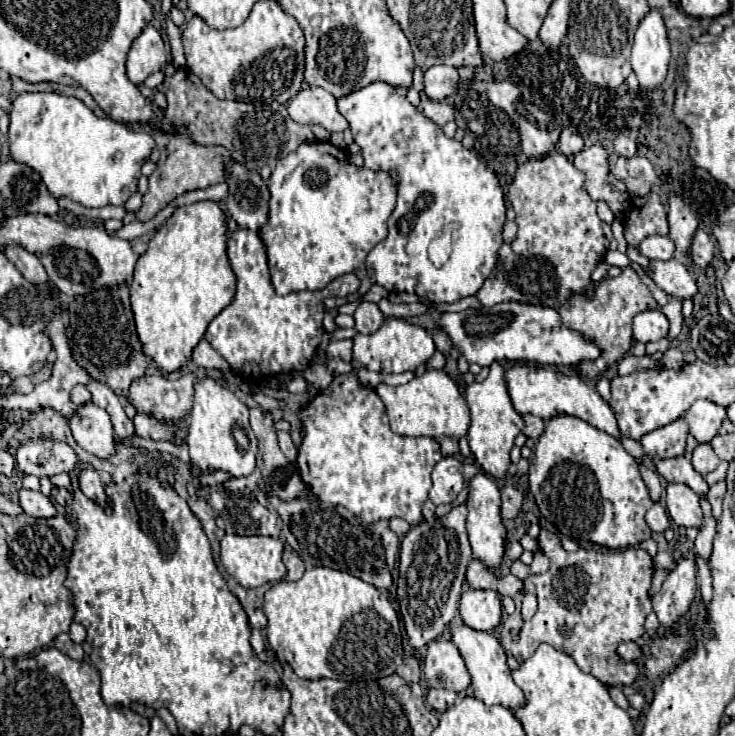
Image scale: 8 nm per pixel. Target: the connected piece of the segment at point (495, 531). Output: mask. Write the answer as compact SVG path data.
M478 472L470 482L470 494L468 494L468 520L466 530L470 536L474 558L480 560L488 568L500 568L502 556L504 556L504 540L506 540L506 528L500 516L500 490L496 486L496 480L484 472Z

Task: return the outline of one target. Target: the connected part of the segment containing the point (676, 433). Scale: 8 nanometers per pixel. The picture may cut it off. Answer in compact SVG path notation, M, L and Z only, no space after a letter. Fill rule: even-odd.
M678 418L672 424L666 424L654 432L644 434L640 438L640 444L648 458L654 460L676 458L684 454L686 436L688 436L688 424L684 422L684 418Z

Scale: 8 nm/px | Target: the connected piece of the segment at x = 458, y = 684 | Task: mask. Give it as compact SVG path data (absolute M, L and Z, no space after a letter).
M448 638L428 644L424 656L424 676L428 688L446 688L452 692L464 692L472 682L460 650Z

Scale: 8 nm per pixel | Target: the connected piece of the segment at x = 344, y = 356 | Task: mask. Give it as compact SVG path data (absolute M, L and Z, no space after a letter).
M352 339L331 341L328 346L327 353L326 353L327 358L330 359L330 358L336 356L336 357L341 358L345 362L350 362L351 359L353 358L353 352L351 349L351 341L352 341L352 347L353 347L353 340Z

